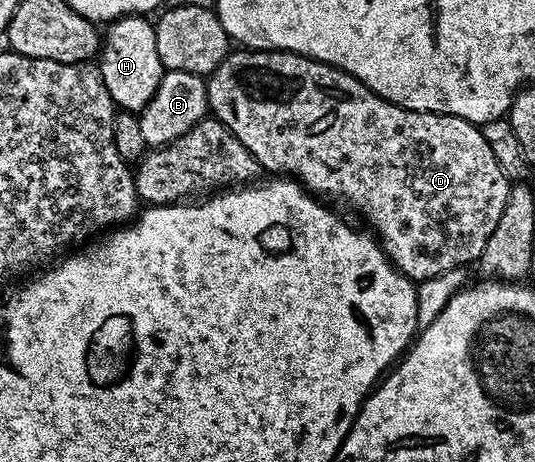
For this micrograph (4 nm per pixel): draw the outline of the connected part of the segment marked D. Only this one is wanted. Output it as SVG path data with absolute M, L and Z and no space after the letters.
M233 49L221 60L220 67L207 75L206 81L209 111L220 119L220 123L230 133L238 136L238 140L256 157L265 171L272 170L268 172L291 176L313 195L323 196L325 199L345 198L369 222L367 225L378 239L384 255L404 277L412 279L413 283L419 284L428 278L445 274L447 270L463 267L463 262L475 263L486 248L486 240L490 240L490 232L498 228L502 208L506 208L510 183L502 168L498 168L498 160L494 160L494 152L490 152L490 144L486 144L483 129L477 123L467 122L453 114L431 114L425 110L407 110L396 106L377 96L373 90L363 86L346 71L327 66L326 63L306 54L293 54L287 50Z

